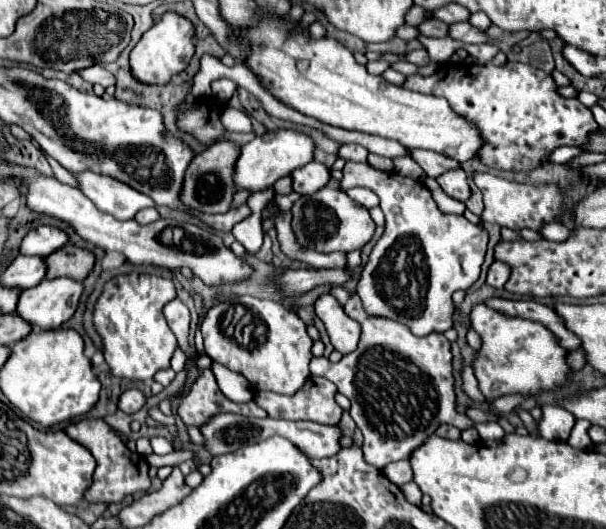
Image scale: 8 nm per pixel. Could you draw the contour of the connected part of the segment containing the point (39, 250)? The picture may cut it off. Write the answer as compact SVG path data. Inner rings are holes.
M38 227L26 233L22 239L18 251L20 255L30 255L30 257L46 257L60 249L68 241L68 235L56 227Z

